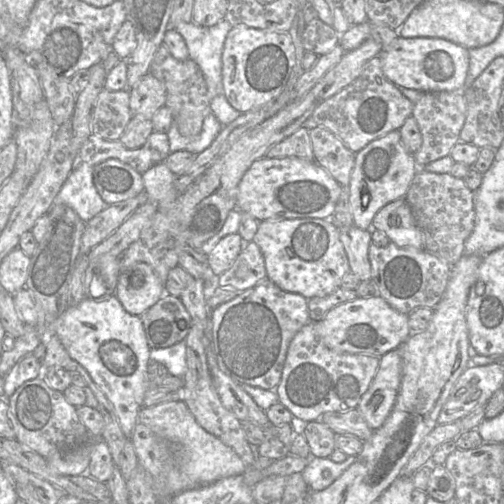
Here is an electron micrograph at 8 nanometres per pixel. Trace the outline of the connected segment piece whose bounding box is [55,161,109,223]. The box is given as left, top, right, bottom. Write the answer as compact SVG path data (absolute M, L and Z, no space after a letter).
M77 161L55 203L72 207L85 223L109 206L95 187L93 166L84 161Z

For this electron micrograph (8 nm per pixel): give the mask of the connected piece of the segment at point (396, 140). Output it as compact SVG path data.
M399 130L373 140L355 153L355 165L348 187L354 225L371 231L375 215L388 203L405 198L418 171L414 154L404 147Z

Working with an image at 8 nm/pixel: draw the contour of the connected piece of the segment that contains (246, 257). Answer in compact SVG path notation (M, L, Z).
M254 240L244 246L232 266L217 278L221 288L233 288L243 292L267 278L265 261Z

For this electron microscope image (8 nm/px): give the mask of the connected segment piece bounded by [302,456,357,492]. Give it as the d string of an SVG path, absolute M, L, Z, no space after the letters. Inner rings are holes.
M347 456L342 463L335 463L329 457L310 457L302 476L312 492L328 488L336 481L353 463L357 457Z

